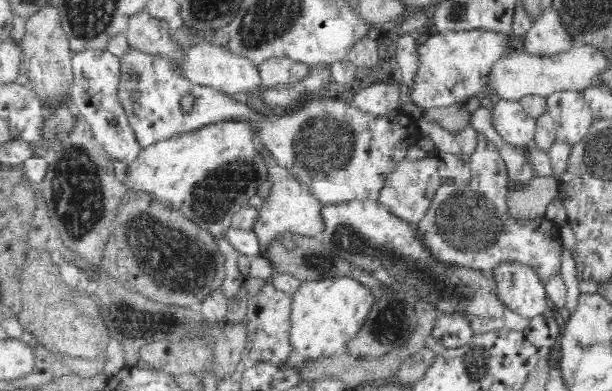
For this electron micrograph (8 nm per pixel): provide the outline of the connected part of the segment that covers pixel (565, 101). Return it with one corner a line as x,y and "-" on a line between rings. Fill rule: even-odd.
574,90
548,95
547,114
555,123
557,140
569,145
580,142
595,120
582,93

